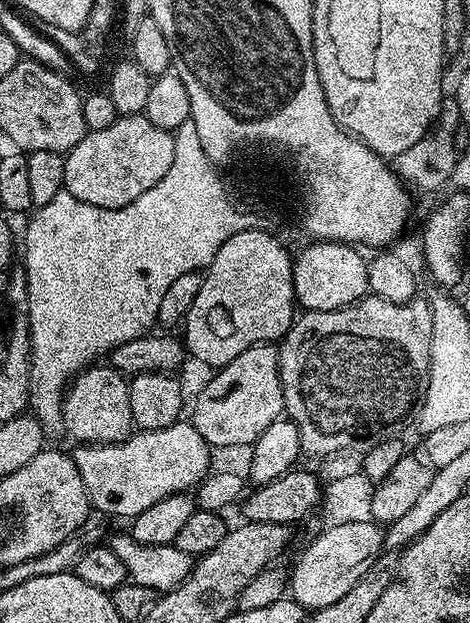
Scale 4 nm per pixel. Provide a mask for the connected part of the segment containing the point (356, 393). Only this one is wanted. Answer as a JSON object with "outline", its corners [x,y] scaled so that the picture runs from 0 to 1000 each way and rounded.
{"outline":[[[781,475],[721,498],[655,498],[628,509],[623,523],[609,535],[606,543],[598,544],[591,555],[591,596],[609,650],[604,665],[606,669],[626,676],[638,693],[645,730],[662,729],[664,734],[677,735],[674,738],[691,738],[730,726],[777,726],[783,719],[809,713],[809,706],[843,703],[857,695],[855,689],[870,681],[872,669],[879,673],[891,663],[913,616],[915,554],[919,552],[919,501],[915,494],[917,486],[904,485],[898,475],[885,475],[874,485],[860,488],[838,488],[834,482]]]}

